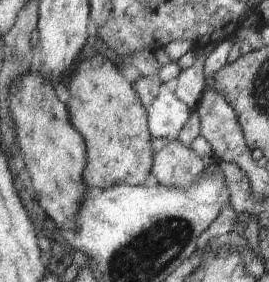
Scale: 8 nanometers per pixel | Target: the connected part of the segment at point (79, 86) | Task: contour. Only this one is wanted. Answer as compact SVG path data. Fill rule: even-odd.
M94 54L89 59L78 63L73 73L65 80L64 85L71 94L71 99L68 101L71 123L85 137L89 151L89 163L87 163L87 169L83 175L87 186L103 190L124 184L143 186L143 180L153 171L154 157L156 156L152 145L154 138L149 128L148 112L141 102L135 85L131 85L121 75L116 59L111 54L107 56Z

